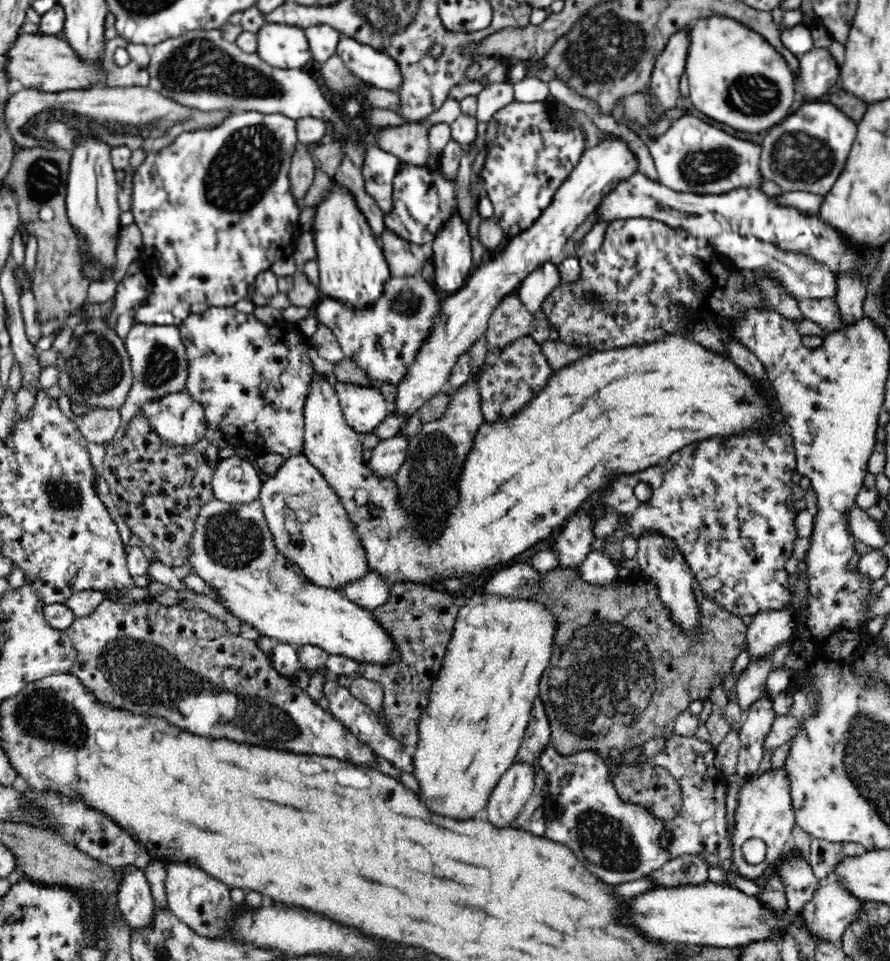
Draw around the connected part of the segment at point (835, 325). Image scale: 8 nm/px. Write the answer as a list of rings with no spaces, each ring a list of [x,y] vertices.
[[[804,299],[799,301],[799,307],[803,316],[812,320],[819,331],[833,332],[842,326],[842,315],[835,299]]]

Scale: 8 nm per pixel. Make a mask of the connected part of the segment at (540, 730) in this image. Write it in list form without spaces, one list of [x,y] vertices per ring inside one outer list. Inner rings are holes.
[[[539,695],[531,708],[531,720],[522,738],[515,762],[536,763],[538,756],[551,742],[552,728]]]

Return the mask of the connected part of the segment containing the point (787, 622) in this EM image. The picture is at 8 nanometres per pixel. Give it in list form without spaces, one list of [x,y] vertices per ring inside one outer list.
[[[790,610],[756,614],[747,626],[745,644],[750,659],[768,658],[797,628],[795,614]]]

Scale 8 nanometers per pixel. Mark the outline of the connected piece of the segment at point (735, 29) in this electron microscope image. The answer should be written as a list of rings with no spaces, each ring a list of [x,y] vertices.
[[[710,15],[698,18],[688,27],[690,46],[686,56],[685,71],[689,82],[689,97],[694,108],[716,122],[722,122],[734,130],[758,134],[770,126],[782,122],[792,114],[798,104],[795,94],[795,75],[785,58],[761,35],[734,18]]]

